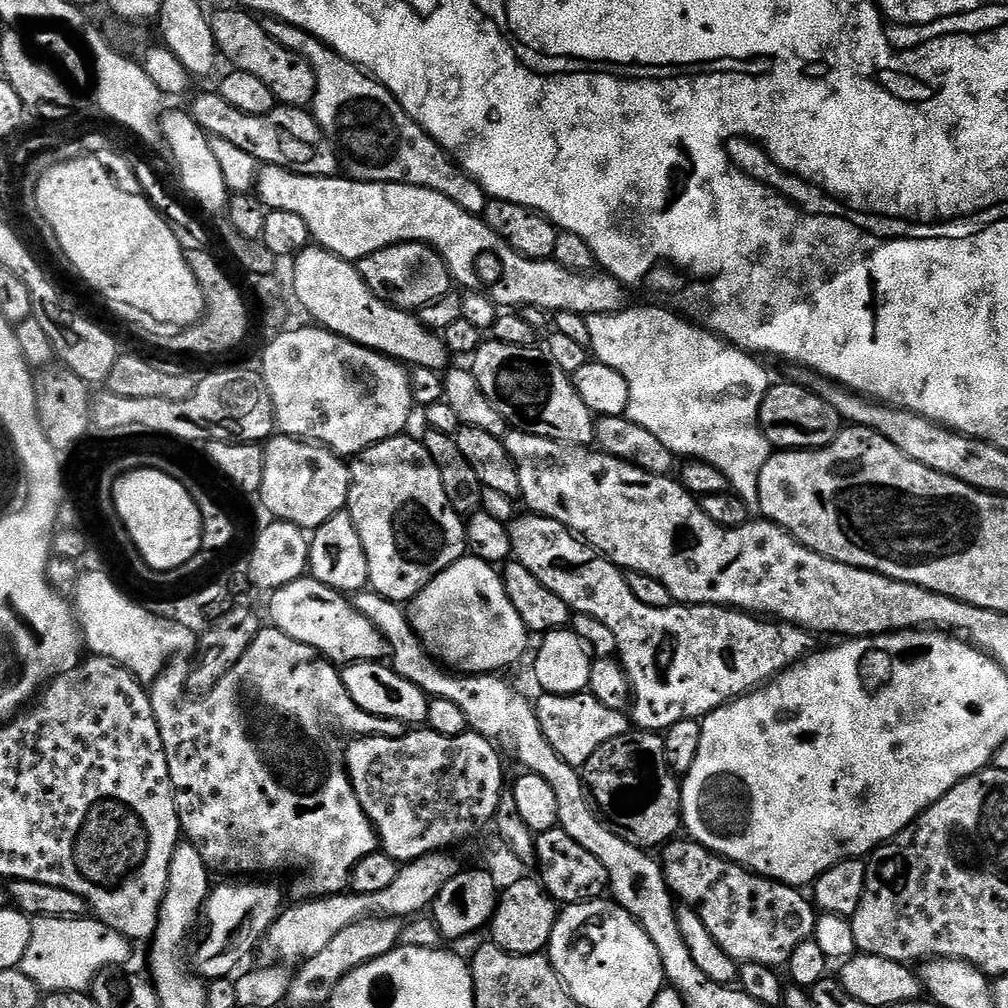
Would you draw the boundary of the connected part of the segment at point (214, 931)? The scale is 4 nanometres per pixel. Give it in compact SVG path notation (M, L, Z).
M224 882L221 888L213 887L208 894L208 903L204 905L203 915L208 916L208 937L194 960L194 968L204 978L224 978L228 971L243 956L252 952L252 947L261 943L268 927L275 922L282 911L280 892L272 884L260 882Z

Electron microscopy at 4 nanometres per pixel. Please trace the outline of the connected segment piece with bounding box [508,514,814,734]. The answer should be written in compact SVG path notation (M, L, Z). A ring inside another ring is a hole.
M535 514L523 515L517 515L508 524L508 534L512 543L512 556L515 563L526 566L526 570L530 570L530 574L534 574L534 578L538 578L538 582L542 582L542 586L546 586L546 590L554 590L554 594L558 594L558 598L562 598L562 602L566 602L573 613L589 616L590 618L598 618L598 622L602 622L610 630L610 634L614 634L614 642L616 643L615 655L618 657L620 667L628 675L630 720L637 729L660 734L670 726L674 726L674 722L700 720L707 716L709 712L714 711L715 708L720 708L723 704L729 704L729 702L738 699L744 693L751 692L752 689L759 688L767 684L768 681L776 679L781 672L785 672L787 668L791 668L793 664L803 660L805 656L813 651L813 633L805 632L804 629L797 628L795 625L761 618L750 612L741 612L738 608L725 608L719 604L686 605L675 602L669 608L651 608L646 606L646 602L638 602L638 598L634 598L634 590L630 590L627 575L617 568L611 560L607 560L596 549L585 544L576 533L571 532L566 526L562 526L562 522L554 522L550 518Z

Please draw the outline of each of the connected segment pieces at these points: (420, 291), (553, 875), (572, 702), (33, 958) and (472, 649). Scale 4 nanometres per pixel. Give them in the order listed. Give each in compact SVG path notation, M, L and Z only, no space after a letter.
M395 244L358 262L366 286L382 302L395 308L419 310L453 291L454 281L444 259L426 244Z
M559 826L536 836L535 867L540 868L540 873L538 873L540 883L544 885L548 895L560 906L585 904L588 900L601 899L609 891L606 866L602 866L602 862L598 858L594 858L594 854L590 854L590 850L586 850L586 846L578 846L578 842L574 842L574 838L570 838L570 834L566 834Z
M587 691L575 692L572 696L540 694L540 697L535 697L534 707L542 726L542 734L548 739L558 758L577 770L583 769L584 763L591 758L594 750L598 750L598 746L625 736L630 730L630 720L624 712L602 706L602 702L598 702L598 698Z
M45 916L32 920L32 933L18 967L45 993L87 993L99 972L113 966L124 966L120 964L131 958L132 948L125 936L95 918L59 920Z
M466 554L454 562L442 574L438 574L426 585L410 604L412 629L424 643L429 657L435 658L445 669L460 674L496 674L500 668L508 668L524 652L530 633L522 622L514 602L506 598L504 584L500 581L500 572L493 565L476 556Z

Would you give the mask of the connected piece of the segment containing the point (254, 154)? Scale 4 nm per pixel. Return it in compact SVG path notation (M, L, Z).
M219 91L198 92L191 97L194 122L209 137L217 136L222 142L238 146L238 150L246 150L257 165L282 166L282 170L303 176L334 176L341 171L341 157L308 108L277 106L270 114L242 114L242 110L234 110L230 102L223 100Z

